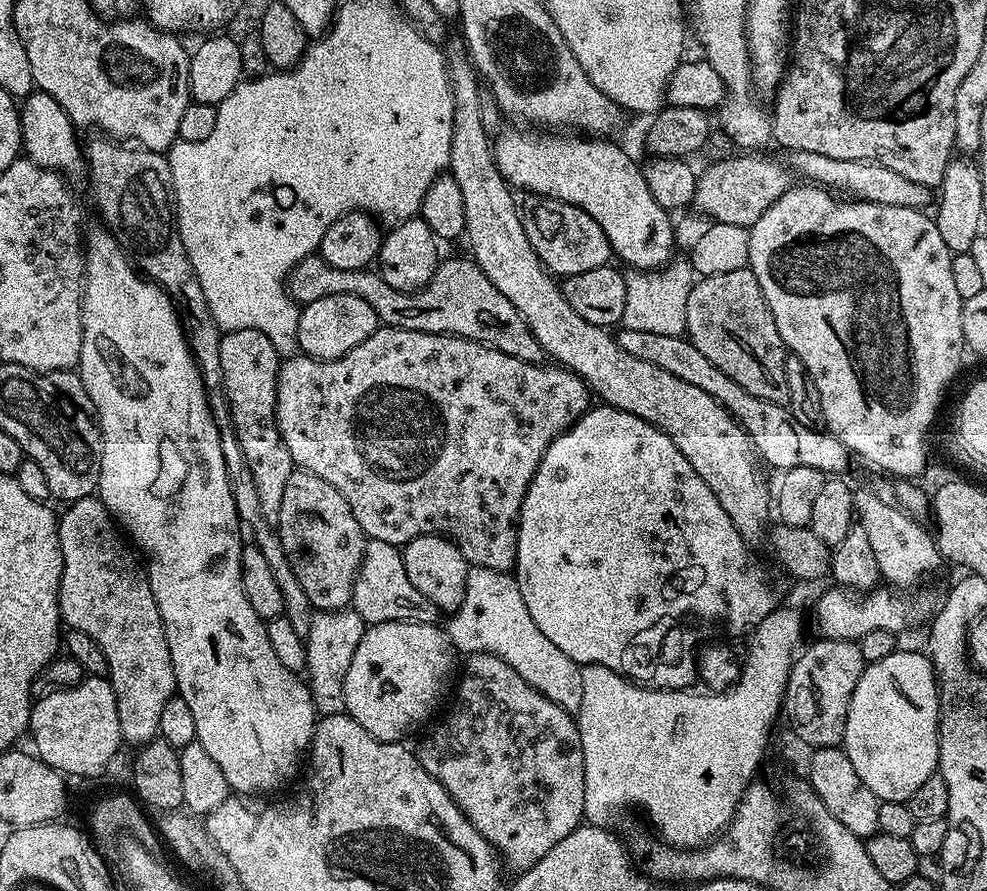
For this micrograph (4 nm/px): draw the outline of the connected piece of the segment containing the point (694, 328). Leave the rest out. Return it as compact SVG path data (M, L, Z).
M752 269L697 279L686 301L686 336L722 374L766 402L787 405L786 349Z

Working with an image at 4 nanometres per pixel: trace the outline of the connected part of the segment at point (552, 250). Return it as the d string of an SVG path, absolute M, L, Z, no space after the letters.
M529 195L520 208L522 230L526 230L526 238L530 238L530 246L538 254L544 267L556 278L567 278L574 274L582 274L586 270L605 267L614 253L602 226L573 204L561 200L552 200L549 196Z

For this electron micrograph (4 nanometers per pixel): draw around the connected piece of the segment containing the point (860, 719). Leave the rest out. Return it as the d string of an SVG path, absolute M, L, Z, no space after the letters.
M897 650L886 654L873 664L865 664L858 686L850 698L850 710L846 714L843 750L854 765L854 771L881 802L905 803L926 782L937 775L940 740L940 689L937 688L936 672L932 662L923 651L903 652Z

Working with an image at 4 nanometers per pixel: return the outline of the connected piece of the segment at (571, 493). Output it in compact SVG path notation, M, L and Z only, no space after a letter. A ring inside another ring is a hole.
M607 406L589 407L572 425L554 438L554 442L546 450L534 478L524 495L520 507L520 522L516 526L516 567L514 575L522 590L522 602L526 602L526 610L530 610L530 618L534 618L534 626L566 654L575 664L597 664L614 670L619 676L645 685L649 688L675 690L686 688L693 683L696 676L696 656L692 651L699 646L700 640L716 635L732 638L741 630L746 630L754 622L763 622L778 606L776 588L762 565L756 564L752 557L753 549L738 534L734 522L730 522L730 514L722 510L718 498L714 498L714 490L694 474L694 466L682 458L682 450L662 434L650 422L638 418L634 414L626 414L626 410Z

